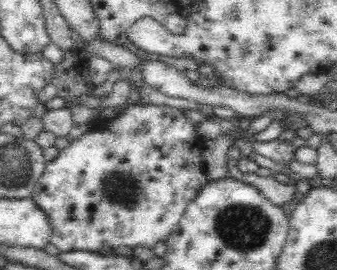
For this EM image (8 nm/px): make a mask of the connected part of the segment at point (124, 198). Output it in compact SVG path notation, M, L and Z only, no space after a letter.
M135 105L124 108L123 112L113 118L112 122L104 130L88 131L84 136L70 142L70 145L59 150L54 160L49 160L45 164L43 173L39 178L35 188L31 192L31 198L34 203L41 209L48 219L50 227L48 242L54 244L58 250L64 251L88 251L96 252L102 250L104 246L108 248L154 248L160 242L166 242L176 228L178 221L182 218L185 208L189 202L200 192L200 189L209 181L204 172L204 161L202 158L204 138L196 130L194 117L183 110L168 105Z

